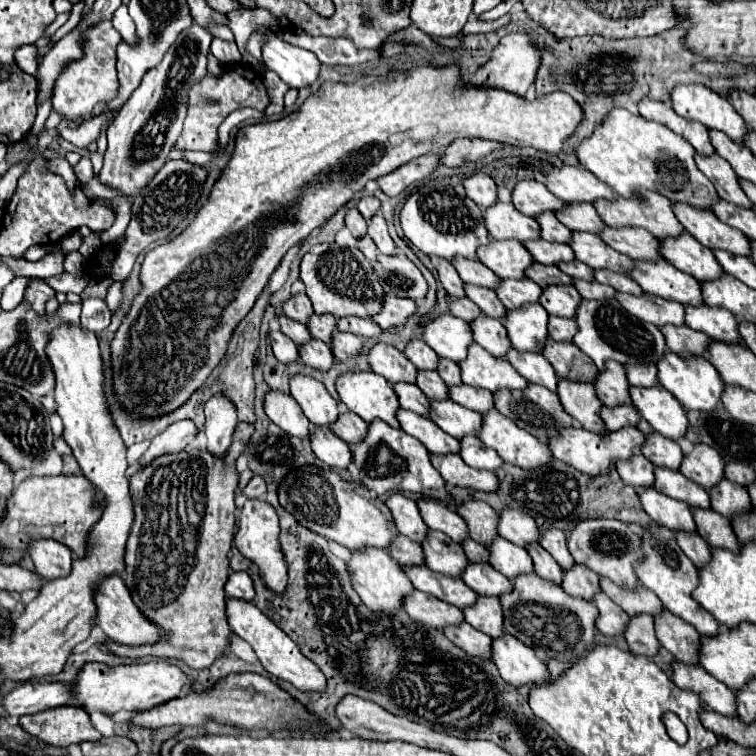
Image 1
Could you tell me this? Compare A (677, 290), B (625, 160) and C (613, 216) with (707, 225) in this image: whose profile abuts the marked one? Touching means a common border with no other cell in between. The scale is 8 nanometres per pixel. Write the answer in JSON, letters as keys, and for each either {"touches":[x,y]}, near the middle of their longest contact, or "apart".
{"A":"apart","B":{"touches":[691,205]},"C":{"touches":[677,217]}}

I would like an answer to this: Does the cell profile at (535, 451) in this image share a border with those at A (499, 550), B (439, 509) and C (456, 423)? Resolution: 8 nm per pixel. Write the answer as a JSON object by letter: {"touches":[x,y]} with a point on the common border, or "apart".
{"A":"apart","B":"apart","C":{"touches":[481,425]}}

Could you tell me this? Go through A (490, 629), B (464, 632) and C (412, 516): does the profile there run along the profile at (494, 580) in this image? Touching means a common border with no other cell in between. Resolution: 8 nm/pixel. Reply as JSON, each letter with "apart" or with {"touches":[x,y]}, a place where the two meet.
{"A":{"touches":[488,597]},"B":"apart","C":"apart"}

